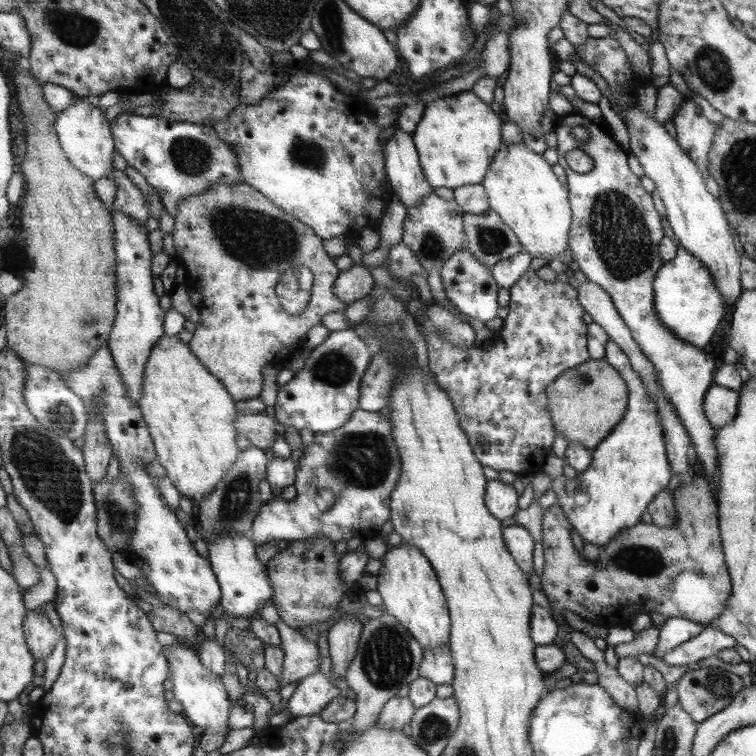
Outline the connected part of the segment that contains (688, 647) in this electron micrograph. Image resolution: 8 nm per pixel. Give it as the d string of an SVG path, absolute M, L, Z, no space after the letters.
M705 625L699 635L669 650L661 657L661 660L667 666L683 666L683 664L694 663L702 658L717 655L720 650L734 648L735 645L735 638L719 632L713 626Z

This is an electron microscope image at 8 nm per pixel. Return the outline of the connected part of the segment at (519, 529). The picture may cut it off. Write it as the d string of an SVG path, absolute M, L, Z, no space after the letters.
M510 525L503 529L503 538L512 559L516 561L522 572L525 572L525 575L528 576L533 572L534 540L532 536L522 526Z

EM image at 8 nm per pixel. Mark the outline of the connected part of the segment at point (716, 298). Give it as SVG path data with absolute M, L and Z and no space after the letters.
M677 248L675 256L671 260L664 261L657 270L652 286L654 310L660 322L678 340L695 345L697 348L709 348L711 336L717 332L725 316L725 310L723 310L724 298L705 264L684 248Z

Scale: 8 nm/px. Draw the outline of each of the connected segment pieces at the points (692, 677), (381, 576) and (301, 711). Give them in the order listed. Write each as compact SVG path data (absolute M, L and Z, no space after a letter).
M716 666L689 669L675 684L677 701L698 724L723 710L746 682L746 679Z
M401 542L397 547L387 549L380 562L375 590L381 597L384 612L399 620L421 650L448 643L451 630L448 604L427 557L415 545Z
M315 672L297 683L287 700L286 709L293 717L316 715L337 695L339 690L331 684L331 680L325 678L321 672Z

